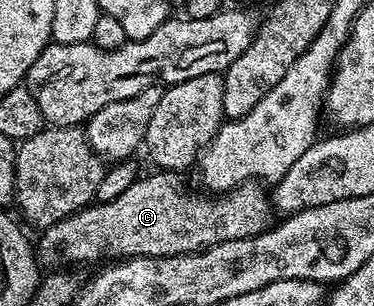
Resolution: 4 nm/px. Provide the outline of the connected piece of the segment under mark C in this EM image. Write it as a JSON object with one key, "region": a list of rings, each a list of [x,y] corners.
{"region":[[[154,171],[151,177],[139,176],[137,181],[124,191],[124,195],[116,195],[111,201],[98,201],[82,208],[70,217],[57,221],[44,229],[39,241],[36,241],[36,256],[43,266],[78,267],[89,261],[98,261],[101,257],[110,259],[129,259],[131,257],[178,257],[181,253],[201,253],[225,241],[235,241],[245,237],[255,237],[257,233],[265,233],[271,228],[272,197],[266,193],[257,180],[245,181],[235,189],[226,193],[207,195],[205,192],[193,193],[186,189],[179,174],[174,171]]]}

